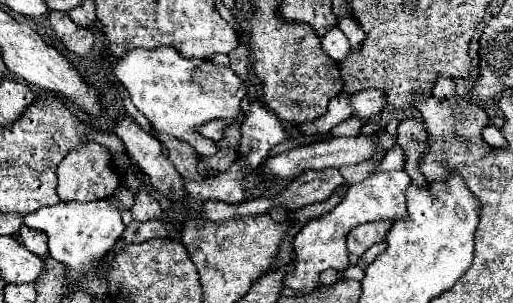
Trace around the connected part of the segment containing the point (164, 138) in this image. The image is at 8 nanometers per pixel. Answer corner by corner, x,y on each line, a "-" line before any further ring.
151,130
151,132
167,148
171,164
175,166
175,170
183,178
187,178
187,180
203,180
197,174
197,158
199,158
199,154
187,142
179,142
177,138
171,138
171,134
163,134
163,132
157,132
157,130

